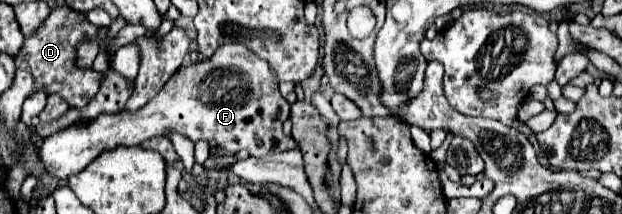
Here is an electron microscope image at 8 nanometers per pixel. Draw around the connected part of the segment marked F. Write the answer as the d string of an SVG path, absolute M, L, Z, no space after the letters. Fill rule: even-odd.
M224 44L208 60L182 66L164 84L164 88L146 106L136 112L122 110L118 114L100 114L86 126L68 126L42 144L38 156L40 166L56 178L68 178L84 170L104 150L116 146L138 146L154 136L178 132L192 142L214 140L226 152L248 150L260 158L292 150L298 144L286 136L282 124L290 116L290 104L280 96L278 78L266 60L258 58L244 44Z

